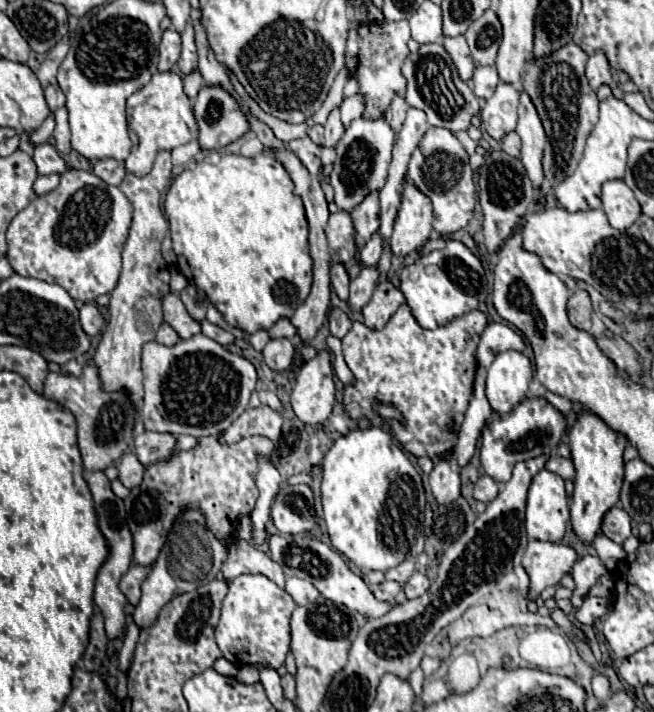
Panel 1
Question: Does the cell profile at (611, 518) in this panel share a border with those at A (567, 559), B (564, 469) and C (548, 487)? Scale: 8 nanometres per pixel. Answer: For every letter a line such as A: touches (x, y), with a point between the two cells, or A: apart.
A: apart
B: apart
C: apart

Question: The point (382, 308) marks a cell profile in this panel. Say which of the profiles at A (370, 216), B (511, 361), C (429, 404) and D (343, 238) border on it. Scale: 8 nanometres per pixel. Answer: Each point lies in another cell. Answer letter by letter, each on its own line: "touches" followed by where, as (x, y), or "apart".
A: apart
B: apart
C: touches (387, 320)
D: apart

